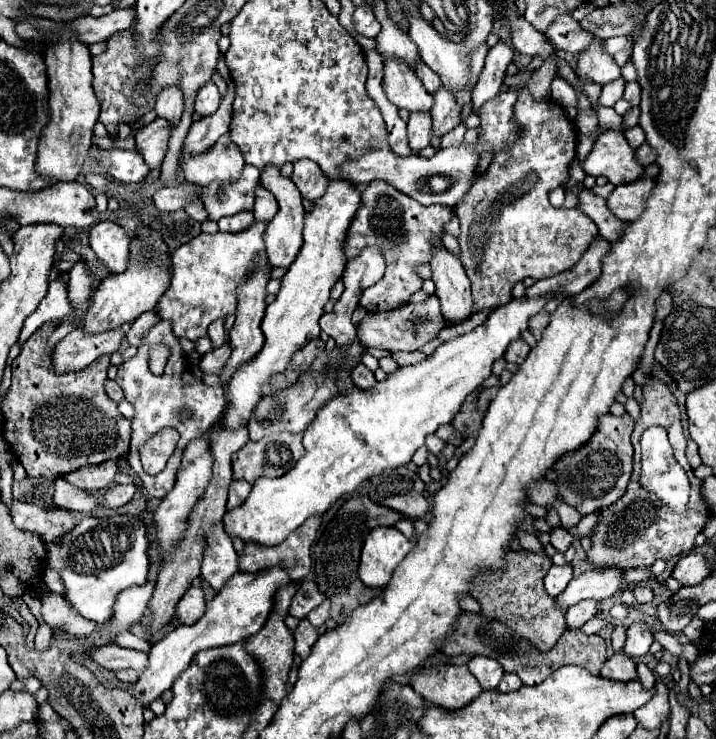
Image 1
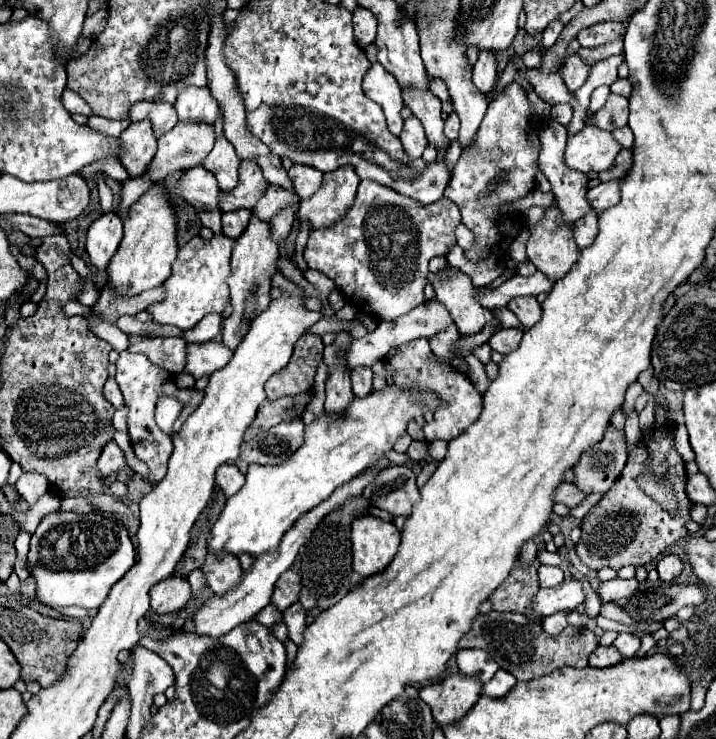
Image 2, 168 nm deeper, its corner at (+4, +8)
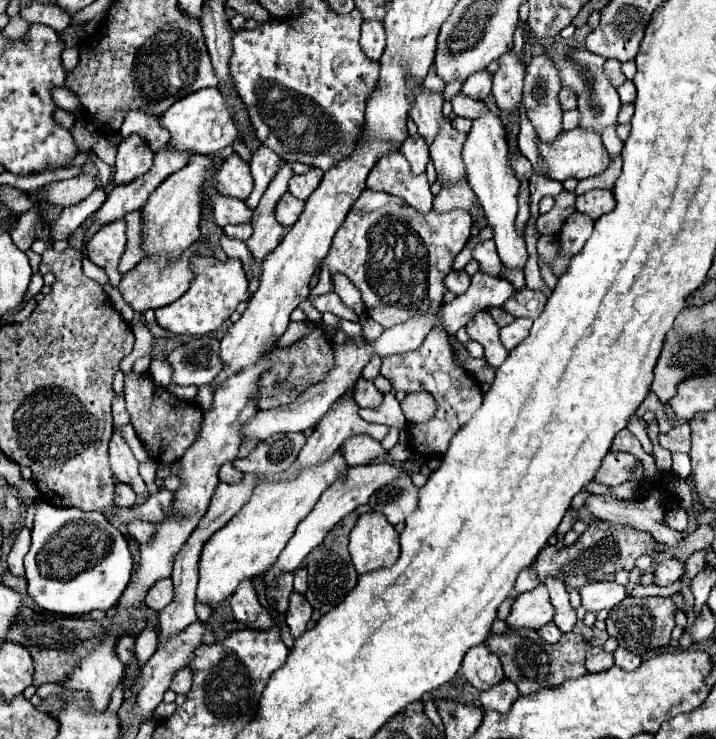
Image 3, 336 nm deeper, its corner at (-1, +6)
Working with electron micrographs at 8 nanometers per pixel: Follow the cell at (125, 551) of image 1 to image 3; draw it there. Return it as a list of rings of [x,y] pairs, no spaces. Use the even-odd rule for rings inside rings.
[[[45,501],[41,505],[39,511],[35,509],[33,543],[25,555],[29,597],[41,609],[61,615],[83,615],[93,609],[109,611],[119,601],[133,571],[133,555],[125,535],[107,523],[101,513],[55,507]]]

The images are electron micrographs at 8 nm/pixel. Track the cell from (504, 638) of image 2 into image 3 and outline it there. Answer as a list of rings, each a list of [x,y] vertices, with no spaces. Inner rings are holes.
[[[507,627],[507,631],[501,635],[491,633],[487,637],[485,645],[499,657],[499,661],[503,663],[505,677],[517,685],[521,695],[535,693],[543,687],[555,687],[567,679],[575,679],[575,677],[581,677],[587,673],[587,669],[585,669],[587,641],[583,639],[583,635],[577,635],[573,631],[565,633],[559,643],[551,645],[551,643],[543,641],[535,629],[527,629],[527,627],[509,629]]]

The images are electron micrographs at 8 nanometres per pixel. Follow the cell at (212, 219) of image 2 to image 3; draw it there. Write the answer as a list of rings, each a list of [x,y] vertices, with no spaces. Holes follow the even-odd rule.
[[[221,233],[221,239],[219,239],[223,251],[227,253],[227,257],[235,257],[235,259],[241,259],[245,271],[247,271],[247,265],[251,265],[251,253],[247,249],[247,245],[243,241],[237,241],[237,239],[231,239],[227,237],[225,233]]]

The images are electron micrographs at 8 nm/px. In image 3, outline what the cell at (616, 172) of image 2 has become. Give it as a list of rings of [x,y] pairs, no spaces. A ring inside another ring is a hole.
[[[621,155],[613,157],[613,161],[611,161],[611,165],[609,165],[609,169],[607,169],[605,173],[601,173],[601,175],[597,175],[597,177],[581,179],[579,185],[577,185],[577,189],[575,189],[575,193],[577,193],[577,195],[583,195],[583,193],[587,193],[587,191],[591,191],[591,189],[613,189],[615,181],[617,181],[619,175],[621,175],[621,165],[623,165]]]

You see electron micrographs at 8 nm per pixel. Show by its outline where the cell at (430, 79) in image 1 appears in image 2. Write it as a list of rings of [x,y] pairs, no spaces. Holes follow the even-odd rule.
[[[430,79],[430,91],[442,101],[442,103],[450,103],[450,93],[446,91],[446,83],[442,83],[442,79]]]

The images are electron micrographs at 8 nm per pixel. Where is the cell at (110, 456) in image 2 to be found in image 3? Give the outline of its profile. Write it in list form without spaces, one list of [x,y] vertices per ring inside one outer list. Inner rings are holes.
[[[119,431],[113,433],[111,443],[109,443],[109,463],[111,463],[113,475],[121,483],[131,485],[137,495],[147,493],[147,485],[143,483],[143,479],[139,477],[139,471],[137,471],[139,463],[135,459],[135,455],[131,453],[131,449],[127,447],[127,443],[123,441],[123,437],[119,435]]]

